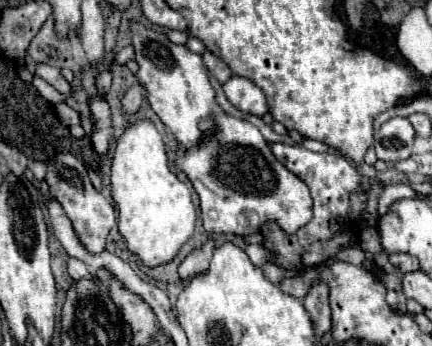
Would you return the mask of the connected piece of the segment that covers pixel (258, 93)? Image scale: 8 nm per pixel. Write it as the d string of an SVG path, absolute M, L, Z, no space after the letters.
M231 77L223 85L223 89L225 89L227 99L235 107L239 107L243 113L251 113L251 115L263 117L269 111L265 93L253 81L249 81L245 77Z

